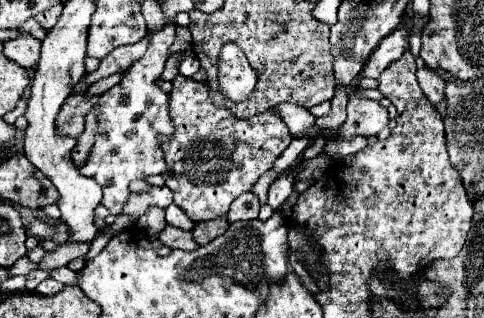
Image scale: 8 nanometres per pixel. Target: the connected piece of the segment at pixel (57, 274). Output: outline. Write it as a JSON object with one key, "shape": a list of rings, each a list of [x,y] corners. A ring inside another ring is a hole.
{"shape":[[[67,266],[51,270],[51,272],[49,272],[49,276],[51,276],[53,280],[57,280],[57,282],[63,282],[63,284],[75,284],[75,272],[73,272],[73,270],[69,270]]]}

